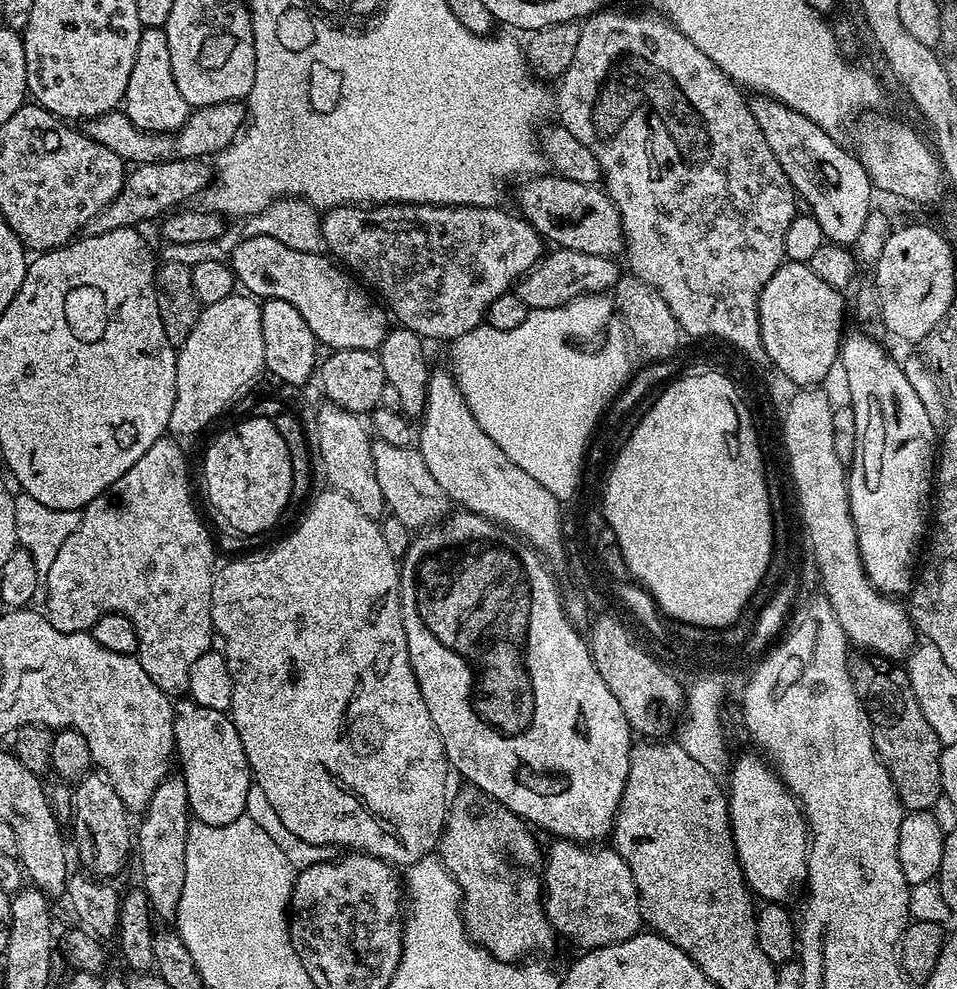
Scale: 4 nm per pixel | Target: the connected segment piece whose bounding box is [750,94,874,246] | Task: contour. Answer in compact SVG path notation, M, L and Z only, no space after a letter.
M756 94L751 97L750 107L770 150L774 150L774 158L778 158L778 166L790 178L792 188L801 201L808 203L807 211L822 226L822 234L825 241L845 246L855 245L863 226L866 224L868 213L873 209L872 192L874 185L872 179L866 174L862 162L856 159L851 151L848 152L835 139L833 133L828 132L822 126L810 122L806 114L798 110L788 108L782 102L773 100L771 96Z

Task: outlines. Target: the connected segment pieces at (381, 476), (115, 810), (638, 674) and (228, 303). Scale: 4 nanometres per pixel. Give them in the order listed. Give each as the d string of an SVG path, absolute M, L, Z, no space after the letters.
M378 439L372 440L372 457L374 458L374 474L378 474L378 486L382 489L382 498L387 511L402 522L409 530L424 530L439 524L450 512L450 501L442 486L430 474L426 462L422 458L419 447L403 448L390 446Z
M89 774L84 777L83 780L79 781L75 785L76 788L76 813L72 816L72 828L76 831L76 848L74 844L74 852L80 855L80 860L84 863L83 871L85 873L91 874L93 877L96 878L110 878L106 876L116 876L119 874L120 871L124 868L124 863L128 860L128 852L129 856L130 853L133 851L134 848L134 828L133 825L128 825L128 819L130 819L130 813L127 808L124 807L124 803L122 802L122 798L118 798L118 794L114 790L114 786L112 783L109 782L108 777L103 774Z
M615 614L608 616L600 616L592 624L592 640L590 636L590 647L592 649L592 661L598 670L598 674L602 674L602 682L606 682L606 686L610 686L610 694L614 694L614 698L618 698L618 702L622 706L622 714L626 714L628 724L632 728L633 733L640 738L664 738L668 731L677 727L678 721L682 716L682 709L686 704L686 692L682 687L681 681L675 683L660 672L656 665L652 664L648 657L640 655L640 652L632 648L628 643L628 637L624 635L625 621Z
M233 294L201 307L190 338L179 345L176 354L176 397L168 423L168 432L173 437L198 435L235 402L236 395L259 372L265 371L260 306L257 297Z

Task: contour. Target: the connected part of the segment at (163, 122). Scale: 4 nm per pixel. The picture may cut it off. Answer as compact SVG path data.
M146 28L140 33L138 54L134 54L130 82L126 82L122 111L143 132L175 134L188 121L190 106L178 91L178 82L174 82L174 66L170 66L170 42L166 42L163 28Z

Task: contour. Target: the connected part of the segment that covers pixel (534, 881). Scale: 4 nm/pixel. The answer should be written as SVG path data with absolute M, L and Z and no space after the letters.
M464 786L460 793L455 793L450 804L448 818L444 822L444 832L440 836L438 855L446 870L458 882L462 901L464 929L468 937L479 948L484 948L494 958L507 964L515 964L525 958L536 958L539 952L548 952L552 943L558 940L542 903L542 880L539 875L527 872L541 863L542 848L536 845L531 836L529 825L508 808L503 808L495 800L488 799L478 789Z

